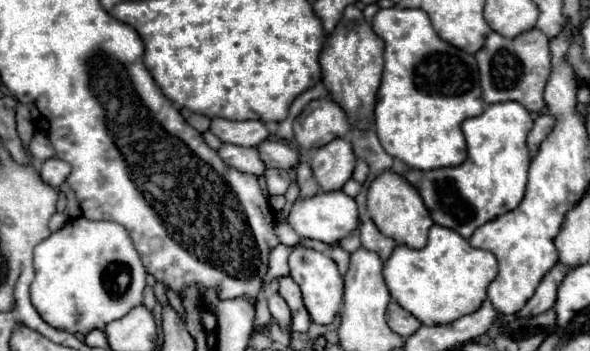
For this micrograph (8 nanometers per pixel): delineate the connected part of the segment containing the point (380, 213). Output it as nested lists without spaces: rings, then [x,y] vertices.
[[[386,171],[384,175],[376,177],[368,187],[368,203],[366,213],[378,227],[378,231],[400,245],[410,249],[422,249],[428,241],[428,231],[432,227],[432,219],[428,209],[422,205],[422,197],[418,197],[416,189],[410,189],[406,181],[402,181],[400,173]]]

